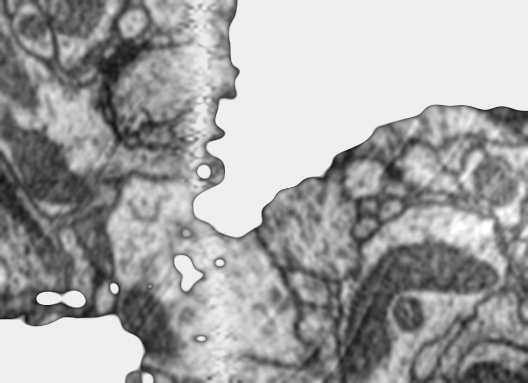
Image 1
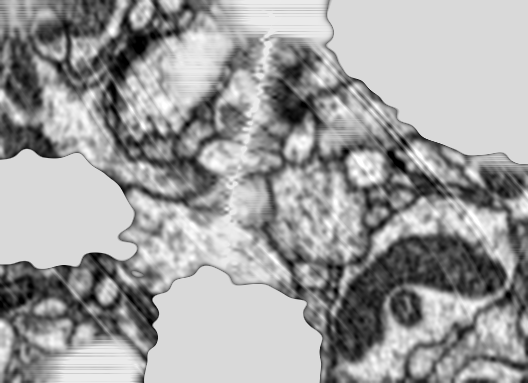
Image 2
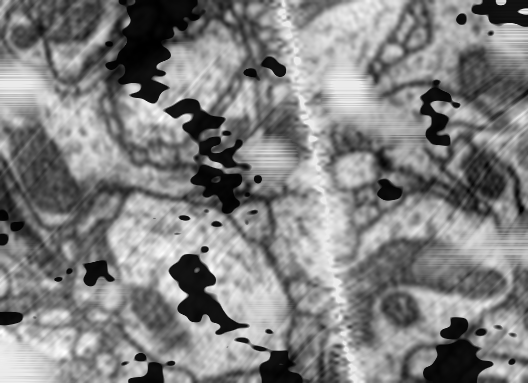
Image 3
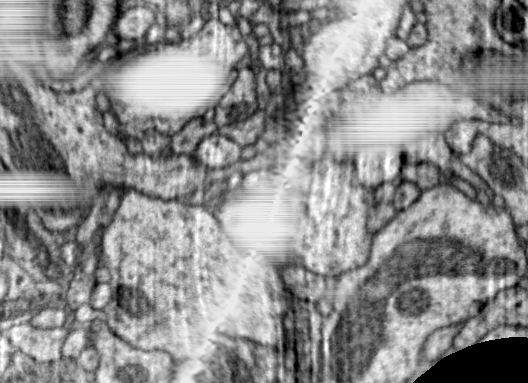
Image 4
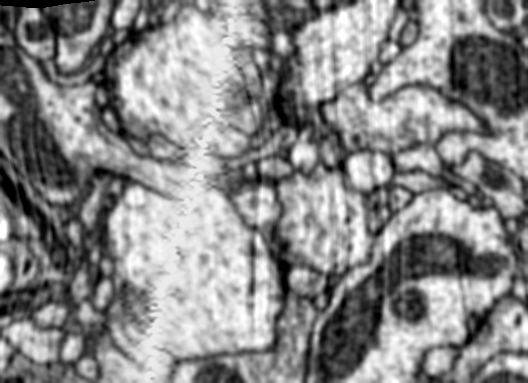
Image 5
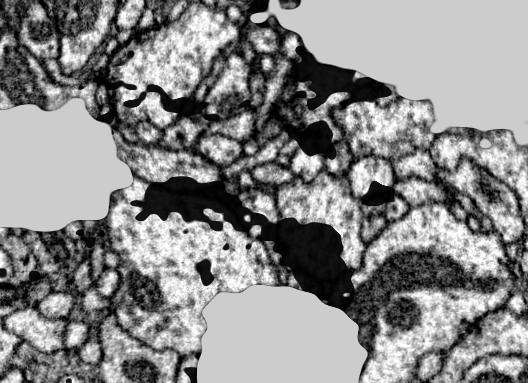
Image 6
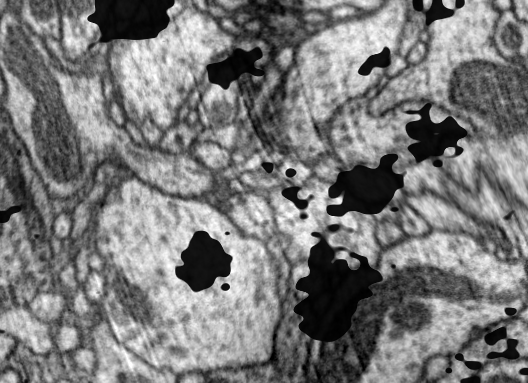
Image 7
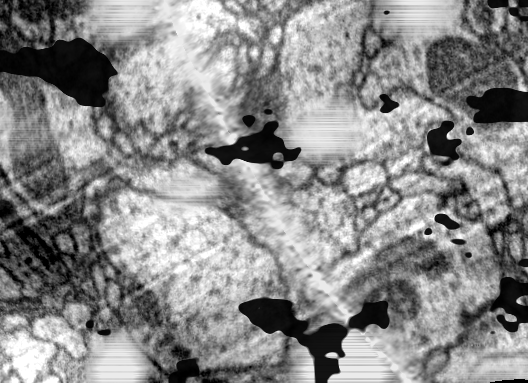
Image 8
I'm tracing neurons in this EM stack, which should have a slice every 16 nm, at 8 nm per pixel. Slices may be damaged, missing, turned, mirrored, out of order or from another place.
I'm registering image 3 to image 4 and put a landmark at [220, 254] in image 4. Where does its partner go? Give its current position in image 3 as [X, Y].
[234, 250]

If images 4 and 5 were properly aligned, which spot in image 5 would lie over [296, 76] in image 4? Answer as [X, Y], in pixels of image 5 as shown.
[288, 62]

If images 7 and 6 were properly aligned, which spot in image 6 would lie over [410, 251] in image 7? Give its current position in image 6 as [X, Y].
[389, 239]

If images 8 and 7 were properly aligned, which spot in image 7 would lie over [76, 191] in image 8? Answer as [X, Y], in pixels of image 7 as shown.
[89, 171]

